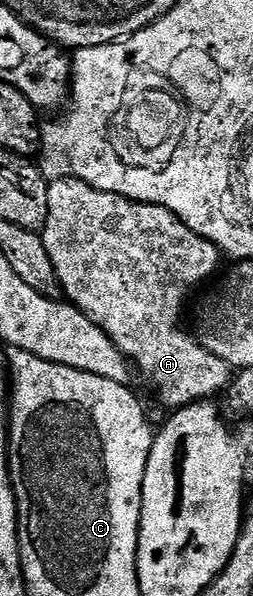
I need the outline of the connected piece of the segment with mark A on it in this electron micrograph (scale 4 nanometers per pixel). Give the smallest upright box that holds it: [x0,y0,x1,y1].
[41,177,233,411]

